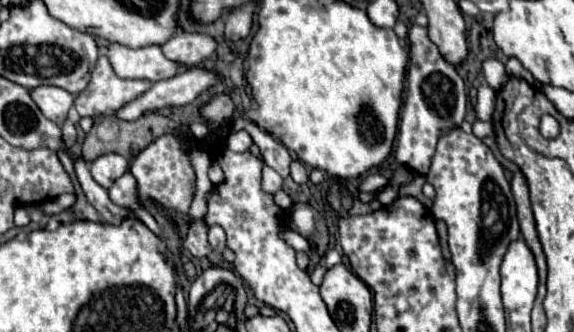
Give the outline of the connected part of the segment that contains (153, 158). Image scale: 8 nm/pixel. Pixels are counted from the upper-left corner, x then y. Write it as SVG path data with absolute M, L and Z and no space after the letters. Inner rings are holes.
M163 135L159 139L155 139L147 149L143 149L133 165L131 165L131 173L137 179L137 197L139 201L147 201L153 199L177 213L187 213L189 205L193 201L193 191L195 191L195 171L189 163L189 155L181 151L179 141L173 135Z

